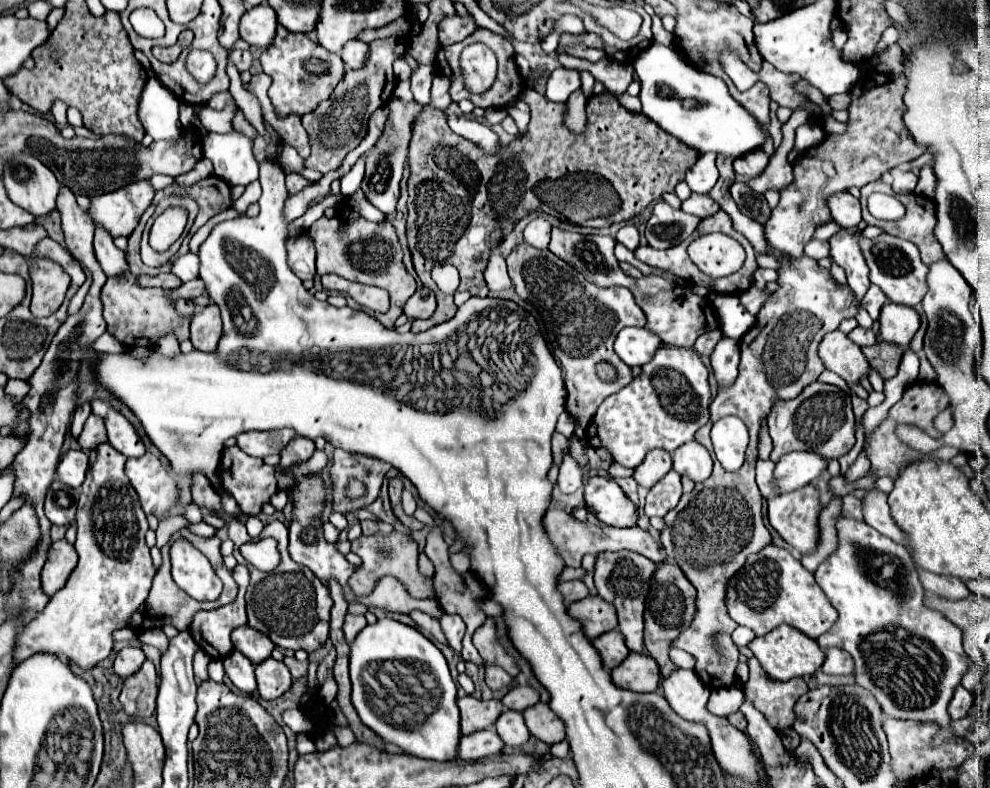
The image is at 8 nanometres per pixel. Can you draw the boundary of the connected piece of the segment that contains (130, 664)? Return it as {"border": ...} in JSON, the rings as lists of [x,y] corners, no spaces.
{"border":[[[123,648],[117,658],[115,658],[115,674],[121,676],[121,678],[129,678],[131,674],[135,674],[141,664],[145,662],[145,654],[141,648]]]}

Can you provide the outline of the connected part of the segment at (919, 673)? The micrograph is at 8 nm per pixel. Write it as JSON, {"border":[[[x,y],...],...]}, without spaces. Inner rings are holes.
{"border":[[[845,516],[837,520],[837,530],[839,548],[817,568],[815,580],[833,608],[839,612],[839,618],[827,634],[817,638],[819,646],[823,650],[830,647],[843,648],[853,656],[855,682],[877,698],[881,710],[889,718],[929,720],[949,728],[951,718],[947,714],[947,704],[953,696],[953,686],[961,684],[963,672],[971,668],[971,658],[965,654],[961,644],[961,630],[941,612],[925,606],[925,590],[919,582],[917,566],[905,546],[879,534],[865,522],[855,522],[853,518]]]}

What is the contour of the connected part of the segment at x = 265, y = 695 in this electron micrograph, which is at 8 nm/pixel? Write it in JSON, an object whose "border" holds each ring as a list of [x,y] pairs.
{"border":[[[267,658],[265,662],[255,666],[257,690],[263,700],[275,700],[291,688],[291,674],[283,662]]]}

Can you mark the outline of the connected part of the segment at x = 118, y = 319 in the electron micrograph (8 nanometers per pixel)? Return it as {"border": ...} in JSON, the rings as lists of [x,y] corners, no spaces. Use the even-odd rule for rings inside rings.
{"border":[[[147,214],[141,218],[137,230],[129,236],[129,246],[127,246],[127,262],[129,262],[129,272],[125,272],[121,278],[109,278],[101,290],[101,302],[103,302],[103,318],[107,322],[107,332],[113,334],[121,344],[127,346],[127,336],[131,338],[143,338],[147,346],[155,346],[159,336],[165,336],[167,332],[175,332],[177,340],[189,338],[189,320],[183,320],[175,312],[175,302],[165,298],[163,290],[159,288],[141,288],[137,284],[137,278],[141,274],[159,274],[159,272],[169,272],[169,264],[161,268],[147,268],[141,258],[139,258],[139,242],[141,234],[147,222]]]}

